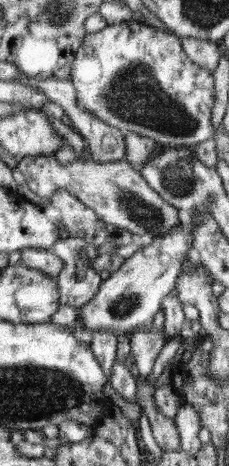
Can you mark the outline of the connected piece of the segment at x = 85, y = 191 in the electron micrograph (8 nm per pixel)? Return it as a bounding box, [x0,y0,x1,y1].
[17,155,181,239]

